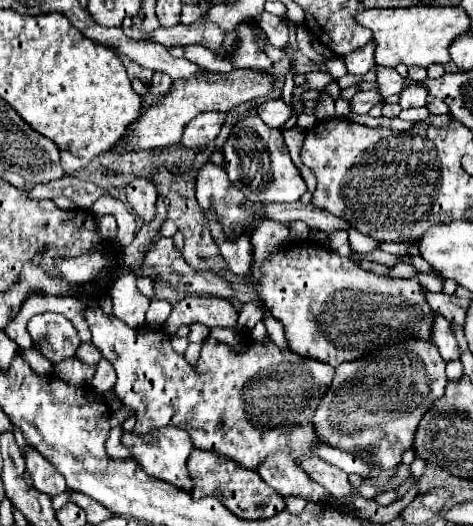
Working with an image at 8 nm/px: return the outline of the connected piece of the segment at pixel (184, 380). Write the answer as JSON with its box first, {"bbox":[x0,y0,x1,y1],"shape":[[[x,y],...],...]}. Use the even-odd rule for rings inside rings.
{"bbox":[83,308,335,470],"shape":[[[85,308],[83,316],[93,334],[91,342],[101,350],[103,358],[107,358],[117,372],[117,398],[135,410],[137,424],[133,434],[141,436],[151,428],[175,426],[189,432],[195,448],[217,452],[251,470],[255,470],[267,454],[277,450],[293,452],[297,456],[315,454],[313,444],[319,444],[319,438],[309,422],[321,394],[327,392],[333,380],[335,370],[331,366],[303,358],[291,350],[279,350],[271,340],[267,340],[267,344],[255,344],[249,336],[245,336],[247,340],[243,352],[235,352],[231,346],[215,338],[207,338],[203,342],[197,368],[191,368],[189,362],[171,348],[171,338],[165,330],[149,330],[145,326],[129,328],[119,318],[107,316],[101,308]]]}

